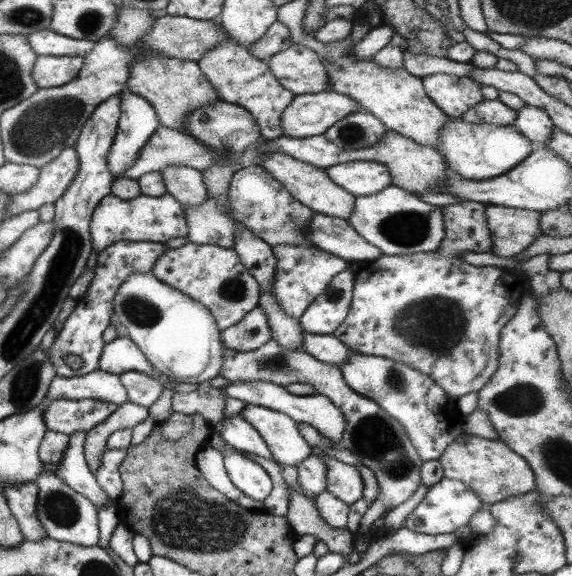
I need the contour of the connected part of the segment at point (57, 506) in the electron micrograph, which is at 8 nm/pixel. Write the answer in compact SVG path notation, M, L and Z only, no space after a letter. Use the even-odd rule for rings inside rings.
M41 470L34 480L37 485L37 506L35 517L47 537L59 542L69 542L77 546L98 544L98 518L95 505L87 498L71 490L53 471Z

